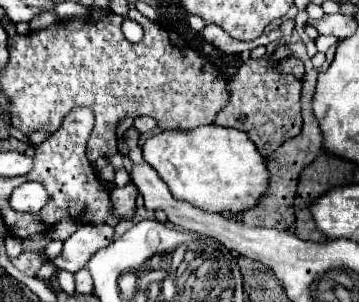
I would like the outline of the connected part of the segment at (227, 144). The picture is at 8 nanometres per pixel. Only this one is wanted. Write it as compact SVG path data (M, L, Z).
M197 126L193 130L165 130L143 146L145 162L159 174L171 194L207 212L245 212L259 204L269 190L269 170L247 134L225 126Z

